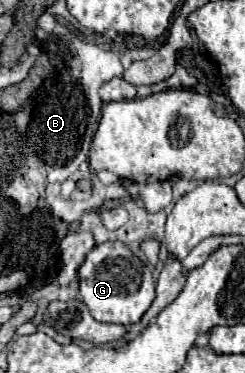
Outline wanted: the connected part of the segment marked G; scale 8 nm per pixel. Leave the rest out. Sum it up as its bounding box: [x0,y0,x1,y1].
[79,241,155,327]

